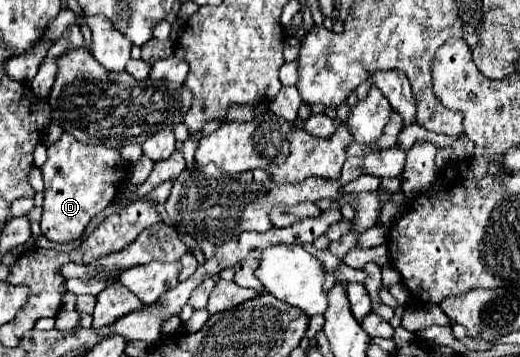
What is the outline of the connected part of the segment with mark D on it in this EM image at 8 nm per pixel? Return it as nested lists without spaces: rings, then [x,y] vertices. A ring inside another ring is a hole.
[[[67,132],[47,148],[47,154],[49,158],[43,166],[45,204],[41,234],[51,242],[73,242],[83,234],[91,218],[103,212],[117,198],[121,188],[119,184],[127,174],[127,166],[119,150],[77,142]]]

